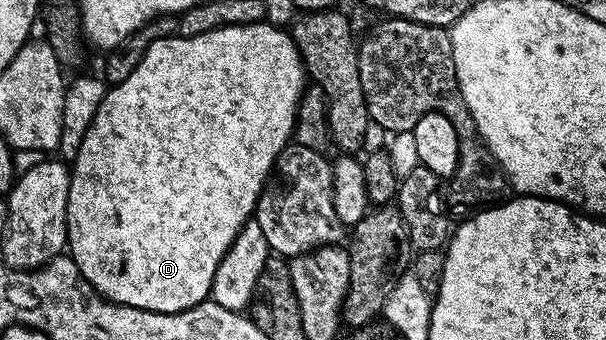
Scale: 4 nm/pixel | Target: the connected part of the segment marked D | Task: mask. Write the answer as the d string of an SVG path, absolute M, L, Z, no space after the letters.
M261 21L237 27L216 27L194 37L177 33L167 39L154 40L134 73L130 73L126 81L107 88L104 100L98 105L70 167L72 180L66 201L66 251L78 265L82 277L86 277L86 281L104 299L109 299L111 303L124 303L127 307L150 309L158 313L178 313L205 302L211 296L214 273L222 257L241 228L253 218L252 210L264 191L264 182L268 174L274 171L276 158L293 138L296 109L305 86L306 72L300 59L300 50L296 48L291 34L283 27L276 27L274 23Z

